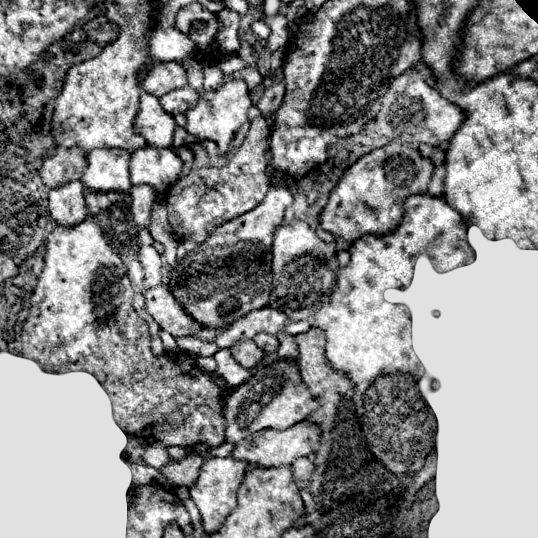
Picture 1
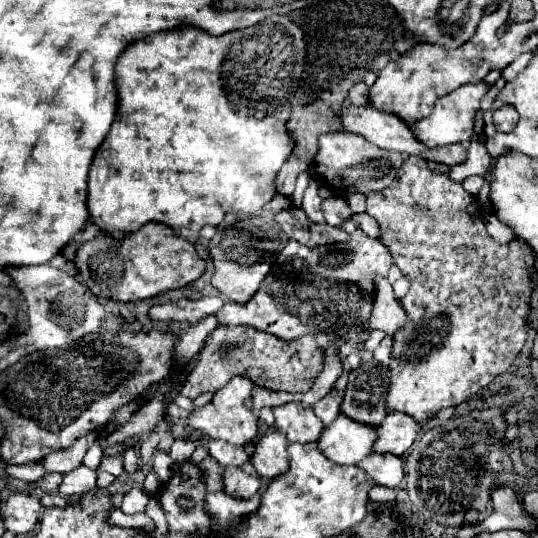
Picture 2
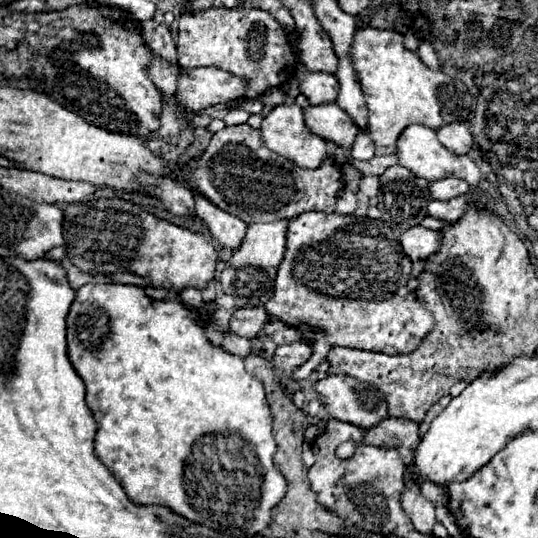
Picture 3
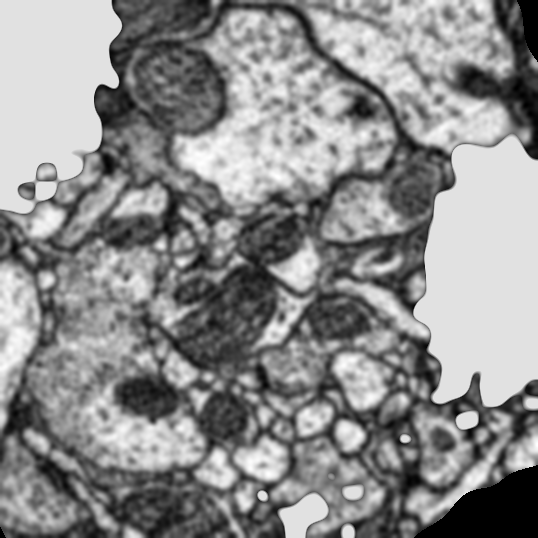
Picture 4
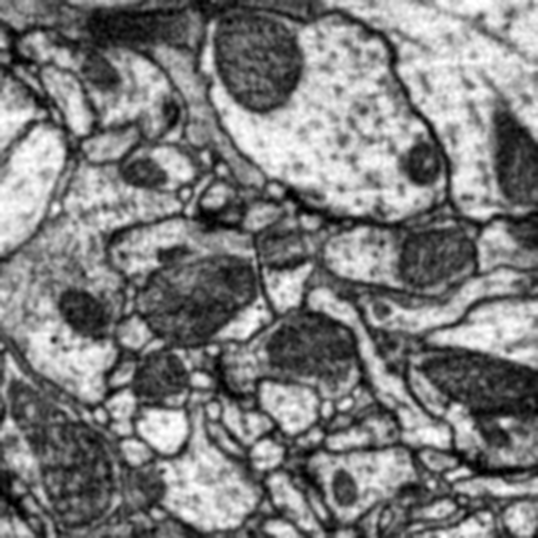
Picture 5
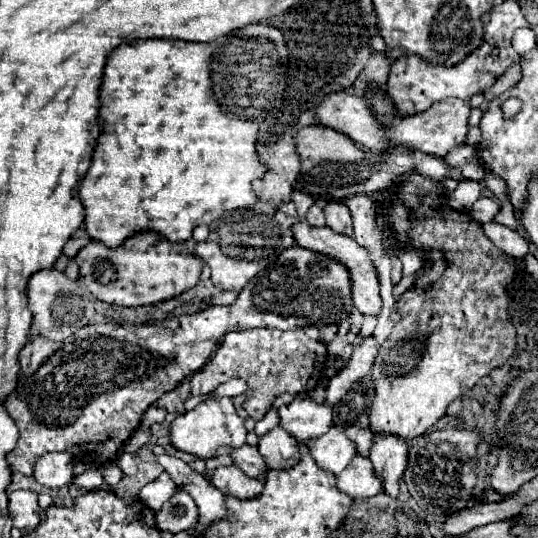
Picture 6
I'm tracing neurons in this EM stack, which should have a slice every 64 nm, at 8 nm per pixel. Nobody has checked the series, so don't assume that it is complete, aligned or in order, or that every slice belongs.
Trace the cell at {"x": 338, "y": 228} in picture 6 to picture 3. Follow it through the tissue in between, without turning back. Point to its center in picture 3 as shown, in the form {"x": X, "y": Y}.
{"x": 288, "y": 356}

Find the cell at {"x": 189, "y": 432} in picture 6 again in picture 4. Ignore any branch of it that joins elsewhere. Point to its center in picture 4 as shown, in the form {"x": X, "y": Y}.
{"x": 363, "y": 381}

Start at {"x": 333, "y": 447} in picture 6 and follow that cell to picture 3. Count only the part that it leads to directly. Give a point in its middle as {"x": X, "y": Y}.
{"x": 420, "y": 148}

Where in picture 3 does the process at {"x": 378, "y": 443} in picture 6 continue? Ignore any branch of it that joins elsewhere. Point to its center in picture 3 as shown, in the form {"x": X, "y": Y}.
{"x": 443, "y": 189}

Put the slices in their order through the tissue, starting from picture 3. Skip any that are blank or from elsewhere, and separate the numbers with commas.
3, 5, 4, 2, 1, 6

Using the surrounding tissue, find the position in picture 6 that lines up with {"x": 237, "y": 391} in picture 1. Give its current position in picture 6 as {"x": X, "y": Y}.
{"x": 368, "y": 191}

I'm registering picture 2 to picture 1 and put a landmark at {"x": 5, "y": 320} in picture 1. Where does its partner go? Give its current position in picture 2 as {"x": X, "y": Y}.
{"x": 511, "y": 387}

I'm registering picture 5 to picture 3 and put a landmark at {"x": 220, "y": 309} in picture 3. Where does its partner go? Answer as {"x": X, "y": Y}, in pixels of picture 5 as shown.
{"x": 303, "y": 217}

